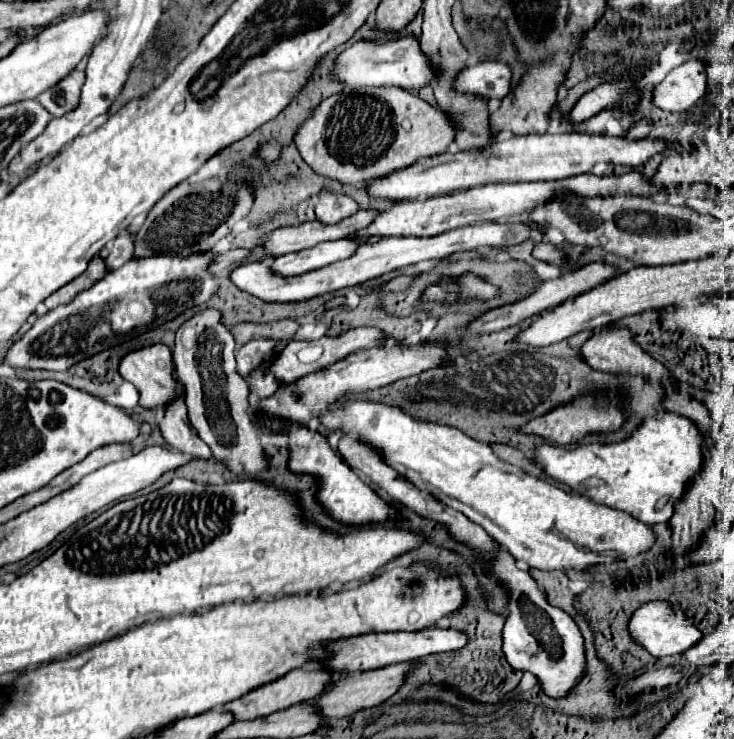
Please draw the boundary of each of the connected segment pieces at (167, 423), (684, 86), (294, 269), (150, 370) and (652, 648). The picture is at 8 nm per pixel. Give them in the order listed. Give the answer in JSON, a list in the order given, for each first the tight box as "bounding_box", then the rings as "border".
[{"bounding_box":[160,401,212,459],"border":[[[174,401],[170,409],[166,409],[164,419],[160,421],[160,429],[164,439],[180,453],[198,457],[198,459],[210,459],[212,451],[210,447],[194,433],[194,427],[190,425],[186,405],[182,401]]]},{"bounding_box":[652,61,706,113],"border":[[[688,61],[672,69],[666,79],[654,87],[652,103],[668,113],[688,111],[706,91],[706,71],[702,61]]]},{"bounding_box":[272,237,362,277],"border":[[[358,237],[326,241],[322,245],[302,249],[298,253],[286,253],[282,257],[276,257],[272,269],[274,269],[274,273],[278,273],[282,277],[302,275],[302,273],[326,267],[330,263],[348,259],[350,255],[354,255],[358,251],[360,245],[362,245],[362,239],[358,239]]]},{"bounding_box":[120,345,184,409],"border":[[[150,345],[150,347],[144,347],[144,349],[128,353],[120,361],[120,375],[138,389],[140,405],[144,409],[166,407],[166,405],[170,405],[184,391],[182,383],[174,375],[172,353],[170,353],[170,349],[166,345]]]},{"bounding_box":[628,601,702,657],"border":[[[648,601],[646,605],[640,605],[630,617],[628,633],[634,639],[634,643],[648,649],[654,657],[668,657],[668,655],[684,653],[686,649],[690,649],[702,639],[700,629],[696,629],[692,619],[672,601]]]}]

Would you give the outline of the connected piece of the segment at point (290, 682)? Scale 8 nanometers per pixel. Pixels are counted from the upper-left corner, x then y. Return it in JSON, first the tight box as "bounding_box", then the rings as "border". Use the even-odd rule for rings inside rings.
{"bounding_box":[222,667,332,721],"border":[[[312,667],[312,669],[294,669],[282,677],[278,677],[276,681],[270,681],[270,683],[264,683],[248,693],[244,693],[240,699],[234,699],[230,703],[226,703],[222,707],[222,711],[234,715],[236,721],[242,721],[242,719],[258,719],[262,715],[270,715],[270,713],[276,713],[280,709],[286,709],[290,705],[296,705],[300,701],[306,701],[310,697],[318,697],[318,693],[322,693],[322,687],[326,687],[328,683],[332,681],[332,675],[326,671],[326,669],[320,669],[320,667]]]}

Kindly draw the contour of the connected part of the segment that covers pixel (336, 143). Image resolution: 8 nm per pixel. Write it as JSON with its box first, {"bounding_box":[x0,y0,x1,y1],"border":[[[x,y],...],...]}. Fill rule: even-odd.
{"bounding_box":[294,89,458,185],"border":[[[344,89],[328,99],[324,99],[312,113],[298,125],[294,135],[294,145],[300,151],[302,159],[322,177],[360,185],[370,177],[382,177],[390,169],[402,169],[402,165],[412,165],[422,157],[434,157],[444,153],[454,141],[458,127],[452,123],[452,117],[440,107],[432,107],[420,97],[402,91],[402,89]]]}

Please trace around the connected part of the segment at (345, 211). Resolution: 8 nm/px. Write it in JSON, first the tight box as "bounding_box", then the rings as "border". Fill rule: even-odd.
{"bounding_box":[316,191,358,225],"border":[[[322,191],[320,201],[316,205],[316,219],[322,221],[324,225],[334,225],[340,223],[342,219],[354,215],[358,211],[358,203],[342,193],[328,193]]]}

